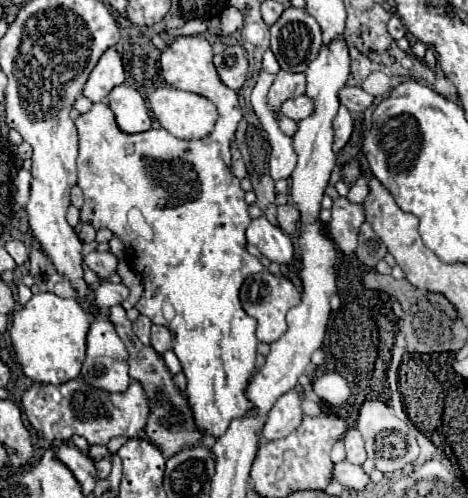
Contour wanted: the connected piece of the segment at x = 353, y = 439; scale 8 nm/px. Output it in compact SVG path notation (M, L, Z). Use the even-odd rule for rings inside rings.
M349 429L345 433L345 453L347 453L347 461L349 463L355 463L355 465L361 465L367 457L365 457L365 447L363 447L363 439L361 439L361 433L357 429Z

